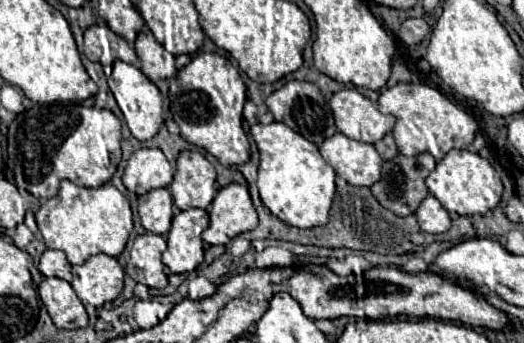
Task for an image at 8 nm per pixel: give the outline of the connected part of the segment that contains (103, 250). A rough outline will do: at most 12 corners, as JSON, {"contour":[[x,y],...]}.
{"contour":[[63,180],[35,214],[47,248],[83,264],[119,256],[133,230],[111,184]]}

